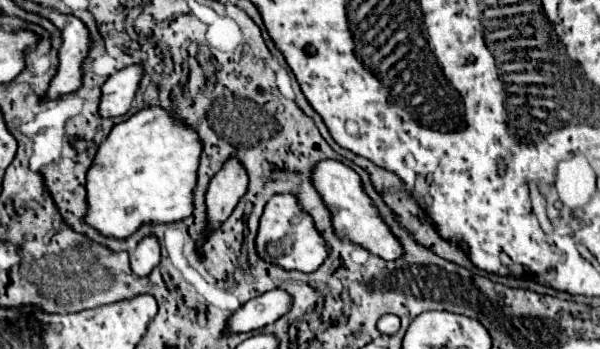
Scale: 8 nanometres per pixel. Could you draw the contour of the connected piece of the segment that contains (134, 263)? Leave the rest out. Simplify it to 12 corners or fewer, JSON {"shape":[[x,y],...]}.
{"shape":[[144,237],[130,267],[136,277],[146,277],[160,263],[156,237]]}

